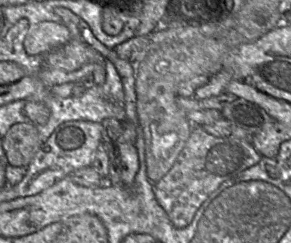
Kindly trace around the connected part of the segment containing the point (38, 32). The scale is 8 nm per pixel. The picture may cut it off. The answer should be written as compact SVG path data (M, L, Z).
M44 21L30 26L24 39L24 48L30 55L46 54L72 39L67 26Z

